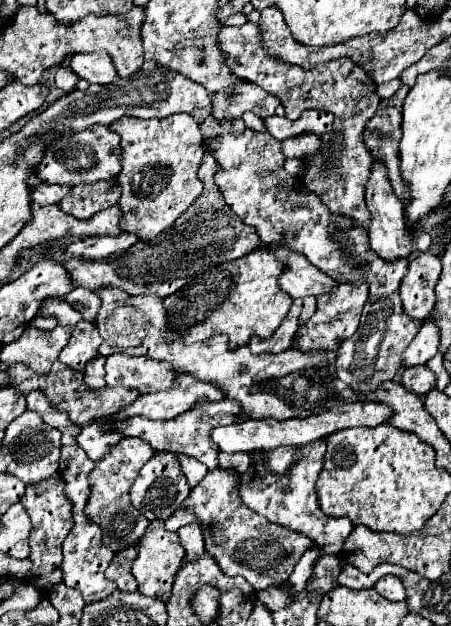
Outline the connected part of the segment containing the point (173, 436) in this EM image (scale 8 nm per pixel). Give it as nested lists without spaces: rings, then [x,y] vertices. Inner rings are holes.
[[[225,398],[225,400],[219,400],[219,402],[205,402],[197,408],[191,408],[187,412],[183,412],[177,418],[171,418],[171,420],[147,420],[147,418],[137,418],[135,416],[133,420],[129,420],[125,424],[117,424],[115,428],[123,430],[125,436],[137,436],[137,438],[149,442],[155,452],[181,452],[181,454],[187,454],[191,458],[197,458],[209,470],[215,470],[219,448],[209,440],[209,432],[215,426],[231,424],[231,420],[237,422],[239,412],[241,412],[241,404],[237,404],[237,400]]]

